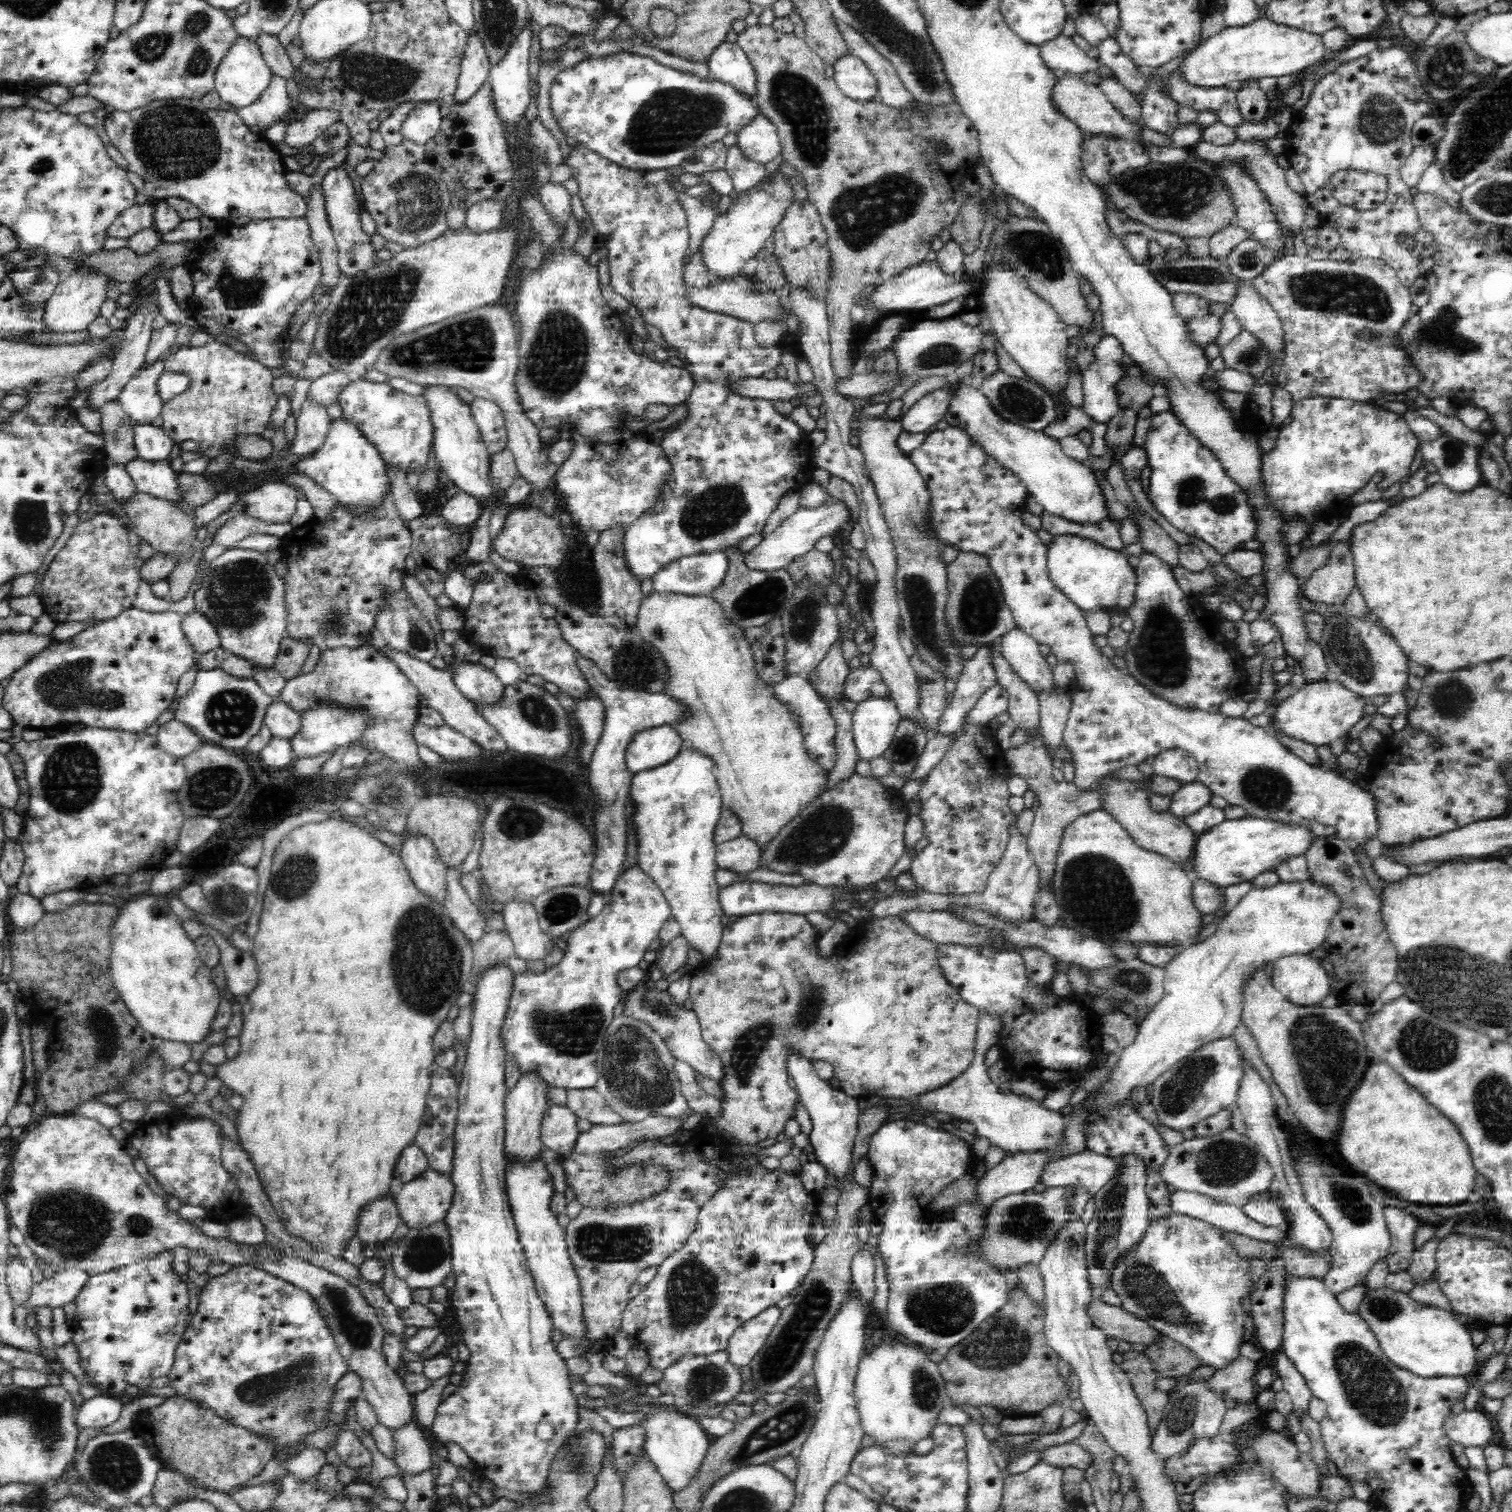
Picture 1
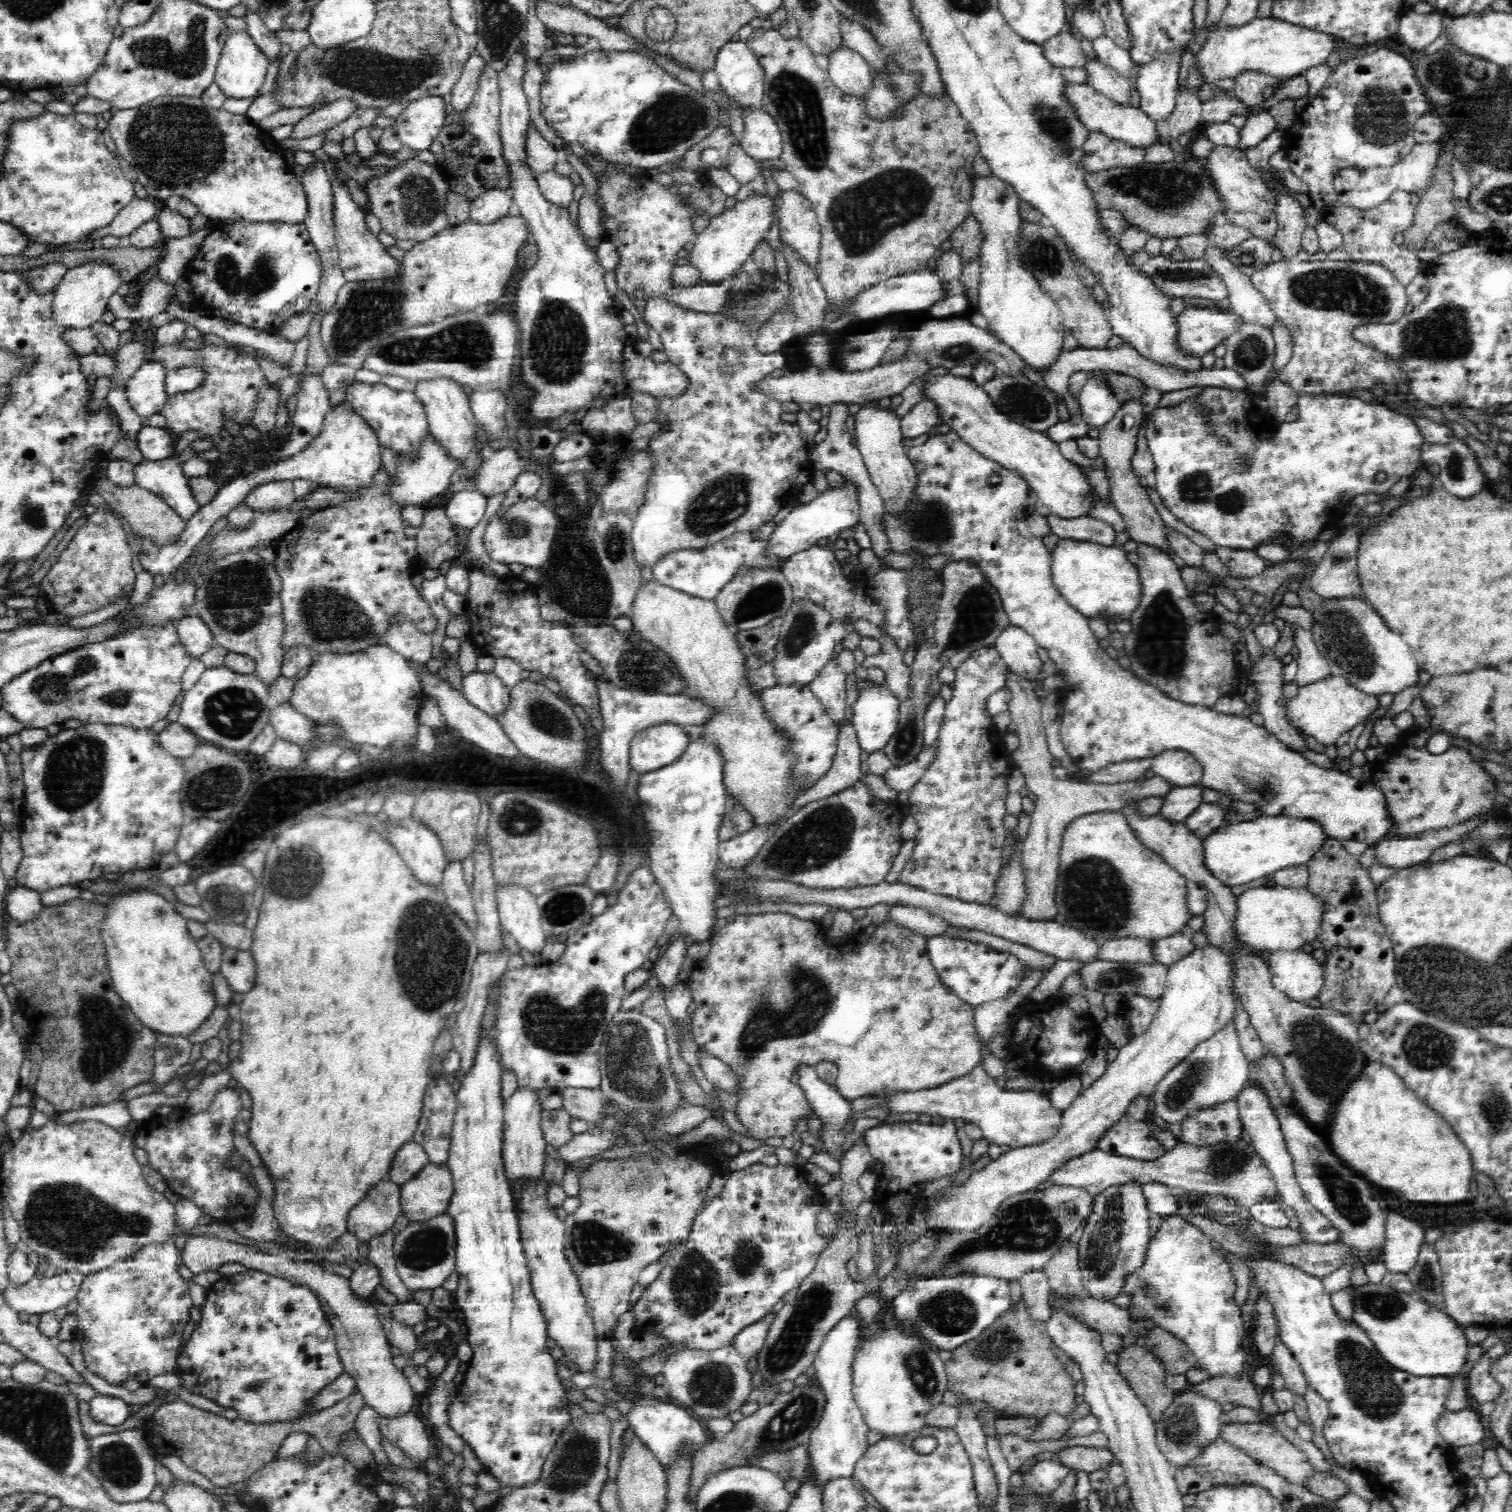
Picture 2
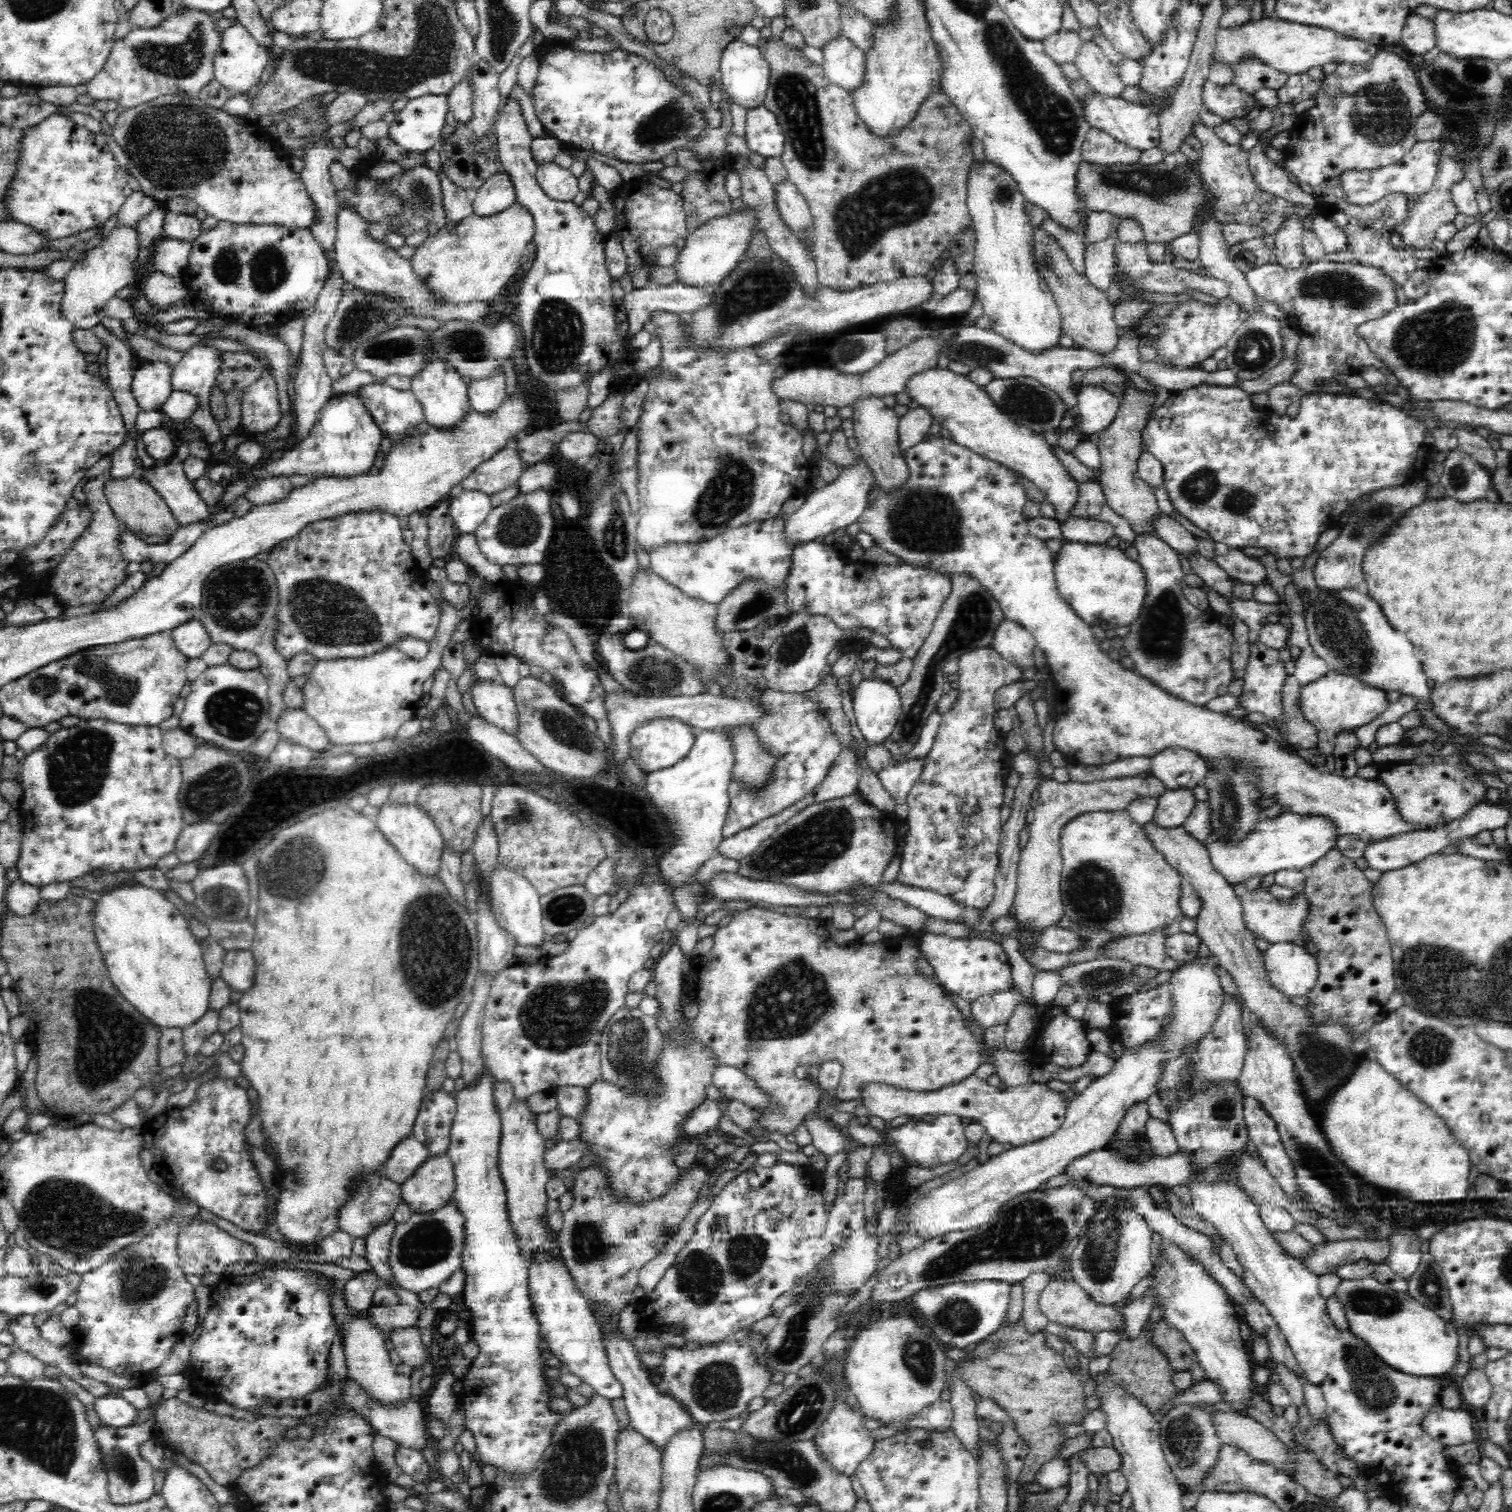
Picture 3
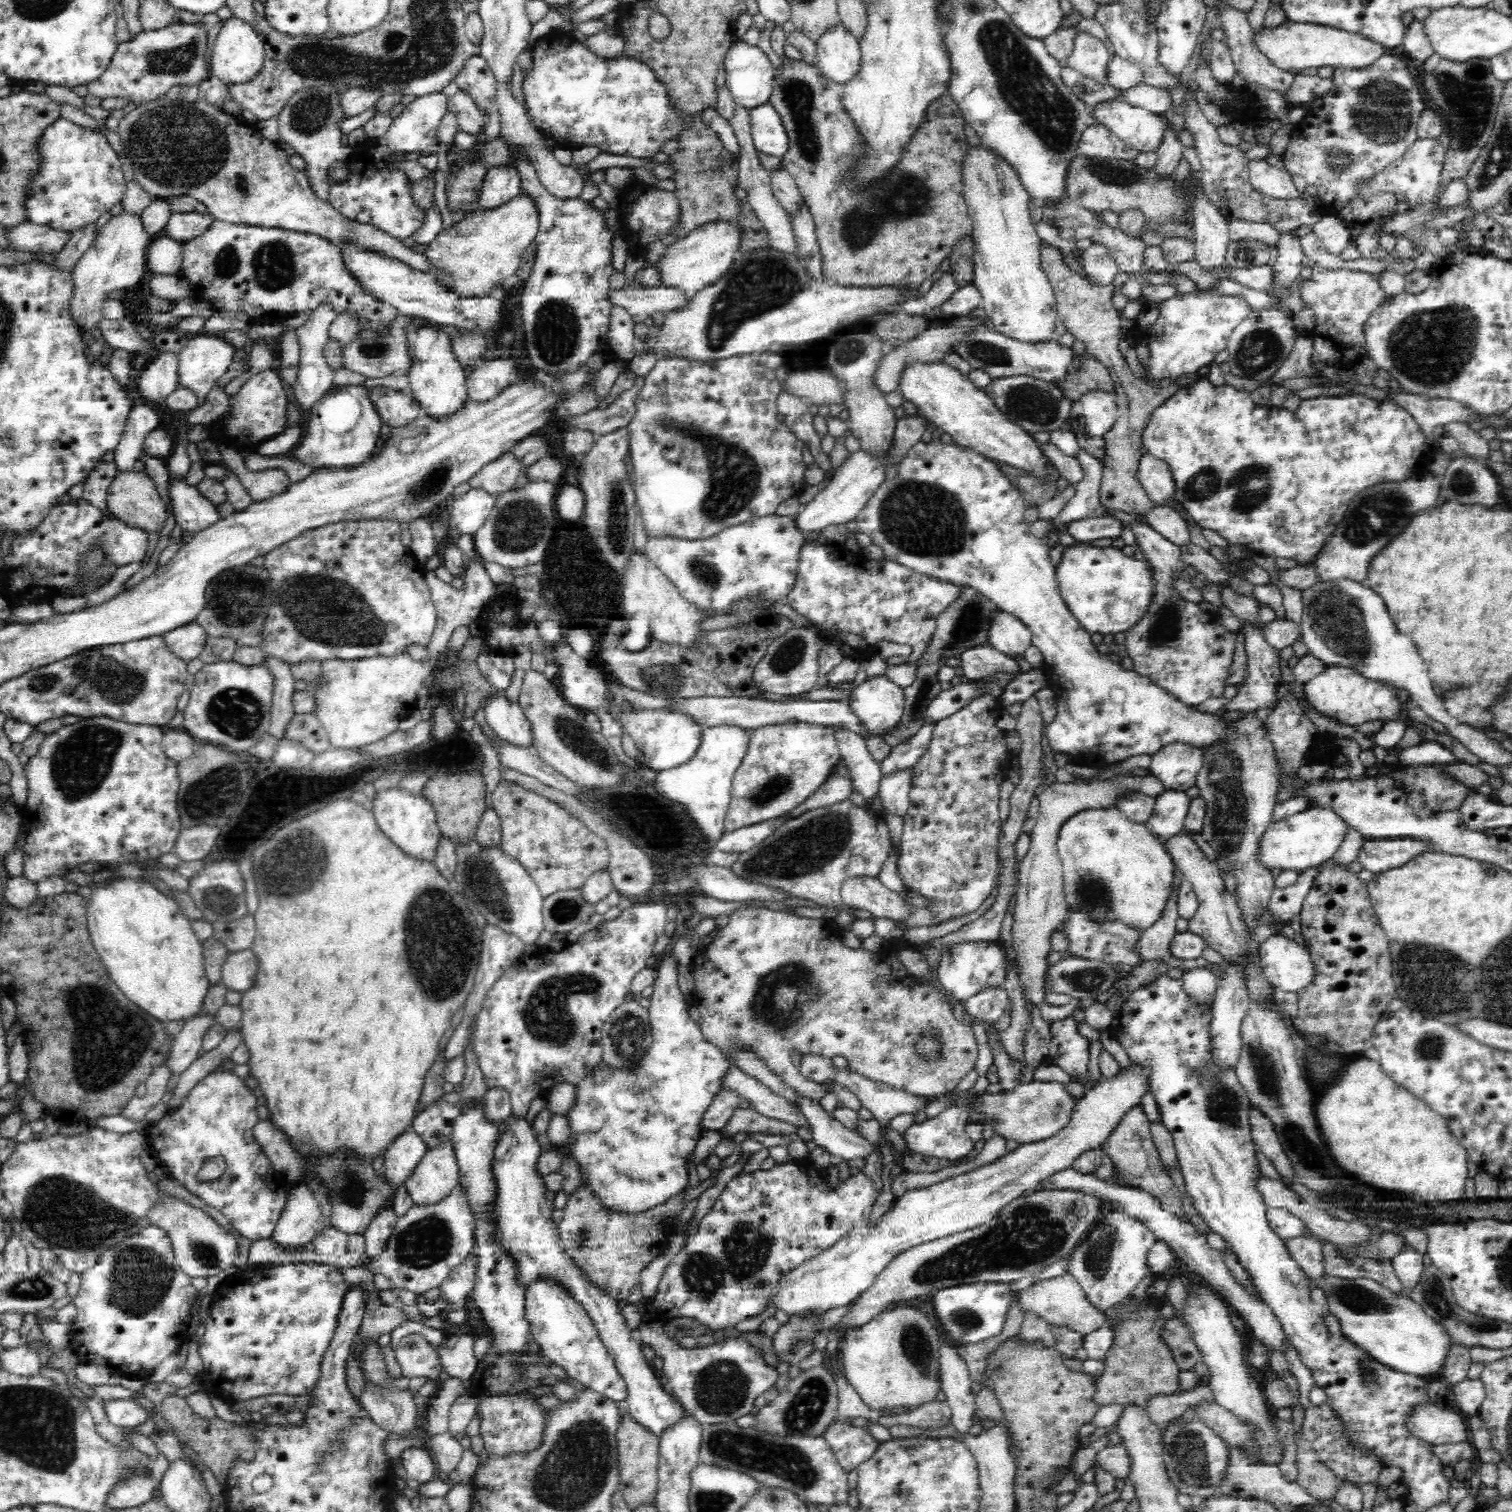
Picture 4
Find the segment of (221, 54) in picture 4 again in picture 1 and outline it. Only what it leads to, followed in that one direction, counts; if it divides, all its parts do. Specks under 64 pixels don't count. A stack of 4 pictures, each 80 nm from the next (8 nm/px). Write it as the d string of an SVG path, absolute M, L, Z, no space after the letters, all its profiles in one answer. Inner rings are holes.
M240 37L234 46L227 51L226 57L219 63L215 72L214 90L218 92L220 100L229 105L228 111L243 106L250 106L270 84L271 68L263 60L259 47L249 39Z

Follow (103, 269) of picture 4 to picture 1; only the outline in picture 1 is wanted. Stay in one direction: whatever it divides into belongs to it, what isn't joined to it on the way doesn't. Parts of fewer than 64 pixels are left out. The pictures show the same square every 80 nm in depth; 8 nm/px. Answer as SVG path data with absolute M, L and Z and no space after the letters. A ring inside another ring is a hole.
M89 270L71 272L57 284L53 295L45 302L44 321L52 333L67 333L87 330L89 324L99 316L101 304L106 300L108 277L101 271Z

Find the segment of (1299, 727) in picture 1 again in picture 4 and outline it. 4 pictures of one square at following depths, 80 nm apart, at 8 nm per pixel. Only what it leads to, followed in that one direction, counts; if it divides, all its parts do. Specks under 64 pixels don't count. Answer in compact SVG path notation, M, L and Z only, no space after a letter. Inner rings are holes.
M1330 667L1303 685L1303 693L1310 709L1334 721L1357 727L1370 721L1406 722L1406 714L1400 715L1400 701L1396 698L1397 688L1374 681L1351 668Z

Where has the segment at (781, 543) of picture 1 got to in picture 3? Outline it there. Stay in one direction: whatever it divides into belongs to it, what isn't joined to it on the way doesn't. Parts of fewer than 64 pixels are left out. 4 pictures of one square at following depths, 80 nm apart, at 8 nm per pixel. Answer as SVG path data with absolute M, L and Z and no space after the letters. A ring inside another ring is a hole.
M861 459L856 462L856 468L843 470L838 479L806 496L804 503L786 516L785 539L792 543L793 547L797 547L858 522L868 507L866 506L868 490L875 487L872 478L868 466L865 466Z

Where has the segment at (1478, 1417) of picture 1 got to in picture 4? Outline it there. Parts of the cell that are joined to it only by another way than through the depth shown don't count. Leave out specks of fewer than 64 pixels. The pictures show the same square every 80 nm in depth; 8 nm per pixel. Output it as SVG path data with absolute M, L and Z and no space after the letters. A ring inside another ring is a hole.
M1428 1402L1417 1407L1408 1418L1408 1429L1412 1435L1436 1446L1471 1441L1467 1419L1452 1405L1440 1409Z

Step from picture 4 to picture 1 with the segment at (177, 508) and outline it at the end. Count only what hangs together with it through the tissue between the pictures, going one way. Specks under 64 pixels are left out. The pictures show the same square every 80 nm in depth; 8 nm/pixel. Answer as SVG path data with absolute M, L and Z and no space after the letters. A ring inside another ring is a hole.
M134 458L125 466L126 473L132 477L138 493L154 495L170 501L182 500L176 483L177 472L173 472L169 460L148 462Z

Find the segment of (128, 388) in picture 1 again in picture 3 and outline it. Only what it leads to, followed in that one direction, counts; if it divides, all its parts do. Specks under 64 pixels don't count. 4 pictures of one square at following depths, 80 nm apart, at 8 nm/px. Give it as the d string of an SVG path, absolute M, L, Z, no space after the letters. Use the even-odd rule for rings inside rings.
M140 361L133 371L132 395L141 412L161 410L171 394L170 372L173 367L162 361Z

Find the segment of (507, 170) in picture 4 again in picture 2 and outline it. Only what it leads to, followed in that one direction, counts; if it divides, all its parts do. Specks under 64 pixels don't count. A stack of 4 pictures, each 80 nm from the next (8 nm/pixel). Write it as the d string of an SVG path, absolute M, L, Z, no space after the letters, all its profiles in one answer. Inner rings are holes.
M496 188L484 192L470 203L469 220L487 225L510 214L513 210L510 196L510 191L503 192Z

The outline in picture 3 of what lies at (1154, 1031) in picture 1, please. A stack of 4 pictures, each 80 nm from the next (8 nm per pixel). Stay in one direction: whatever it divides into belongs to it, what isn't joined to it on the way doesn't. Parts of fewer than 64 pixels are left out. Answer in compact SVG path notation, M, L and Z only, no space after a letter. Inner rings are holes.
M1245 884L1234 885L1233 889L1238 899L1241 900L1246 929L1255 937L1270 943L1294 943L1302 934L1307 936L1306 924L1310 903L1304 892L1299 892L1288 901L1274 899L1268 888L1248 890ZM1210 954L1199 955L1172 970L1167 982L1172 983L1173 1013L1170 1014L1168 1024L1164 1026L1164 1032L1160 1036L1136 1049L1124 1046L1121 1055L1114 1060L1112 1070L1088 1084L1069 1102L1062 1124L1048 1138L1013 1147L991 1157L972 1172L969 1171L940 1188L933 1189L928 1196L910 1192L908 1200L904 1202L904 1206L910 1210L906 1214L906 1226L914 1226L924 1240L940 1234L978 1228L992 1220L1010 1198L1037 1190L1040 1184L1062 1174L1073 1160L1084 1154L1105 1149L1110 1136L1117 1132L1130 1106L1147 1100L1151 1094L1157 1094L1157 1084L1163 1073L1164 1063L1168 1059L1178 1058L1184 1047L1198 1043L1211 1026L1214 1026L1226 1000L1226 993L1220 985L1217 973L1219 967L1219 960Z

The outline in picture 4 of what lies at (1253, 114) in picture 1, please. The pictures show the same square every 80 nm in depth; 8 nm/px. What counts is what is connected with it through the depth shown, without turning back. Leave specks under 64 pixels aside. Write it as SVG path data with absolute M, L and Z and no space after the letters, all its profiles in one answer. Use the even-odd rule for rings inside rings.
M1218 2L1216 8L1218 8L1220 16L1222 16L1220 18L1222 20L1221 28L1226 33L1226 38L1228 39L1227 46L1231 51L1234 67L1236 67L1237 81L1246 85L1255 82L1256 84L1260 84L1260 86L1264 86L1264 88L1268 88L1268 90L1278 90L1281 95L1284 94L1284 90L1290 88L1295 74L1280 70L1278 67L1272 65L1264 54L1258 51L1252 38L1253 29L1250 27L1246 14L1242 14L1242 12L1234 10L1234 8L1224 8L1222 2Z

